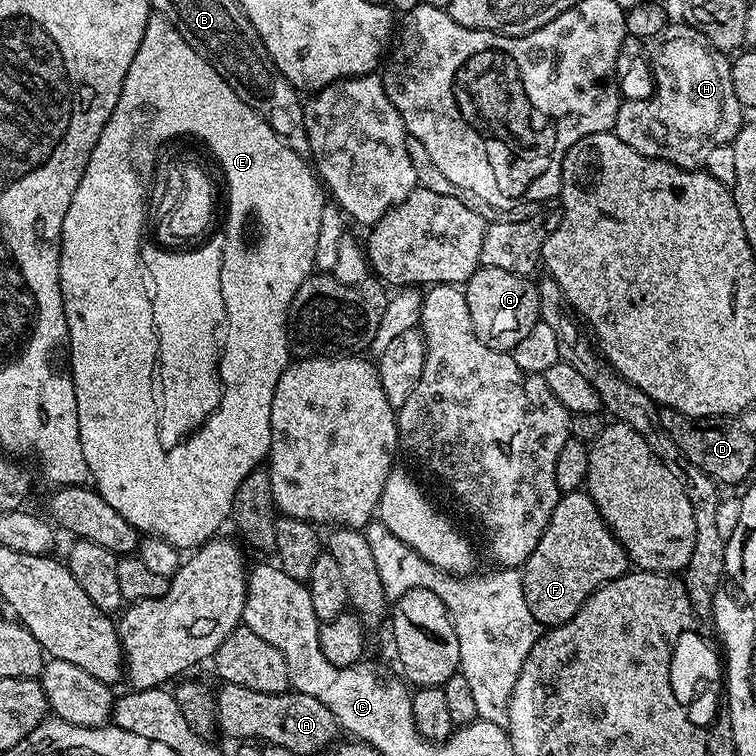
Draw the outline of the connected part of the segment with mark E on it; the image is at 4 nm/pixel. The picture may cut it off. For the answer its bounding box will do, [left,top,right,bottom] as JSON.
[60,14,326,550]

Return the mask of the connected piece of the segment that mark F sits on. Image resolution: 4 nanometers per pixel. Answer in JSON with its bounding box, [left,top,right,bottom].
[522,491,630,626]

